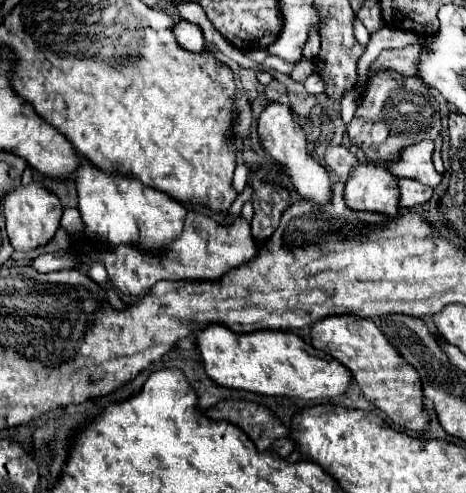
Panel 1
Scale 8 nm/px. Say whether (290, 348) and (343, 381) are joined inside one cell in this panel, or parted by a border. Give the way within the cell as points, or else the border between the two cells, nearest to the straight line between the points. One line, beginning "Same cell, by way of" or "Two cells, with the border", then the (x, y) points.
Same cell, by way of (308, 378), (313, 380)

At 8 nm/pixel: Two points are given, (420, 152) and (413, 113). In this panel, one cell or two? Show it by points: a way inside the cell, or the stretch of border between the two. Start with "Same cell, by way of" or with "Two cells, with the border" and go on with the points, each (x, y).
Two cells, with the border (384, 164), (384, 162), (396, 158), (400, 148), (420, 143), (423, 139), (432, 139), (435, 144), (432, 156), (433, 165), (442, 174)

